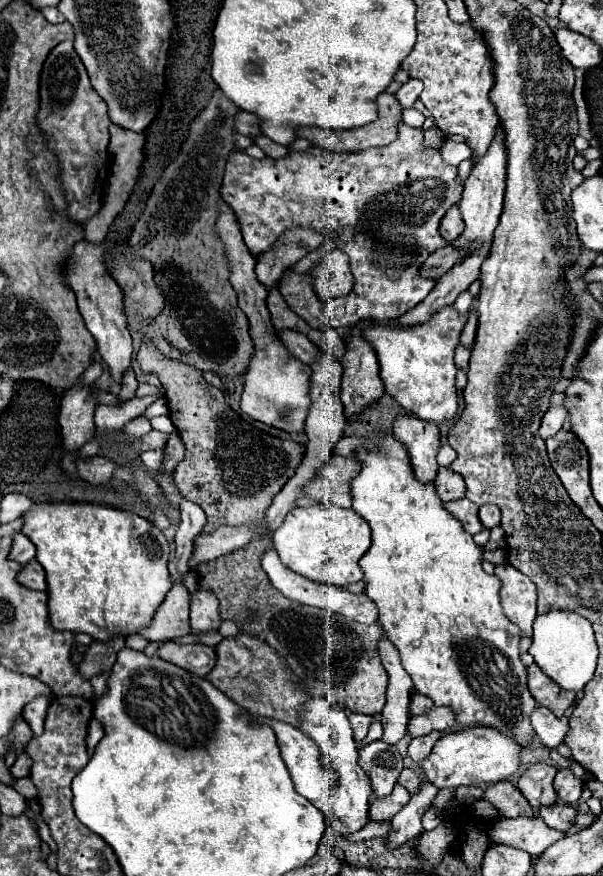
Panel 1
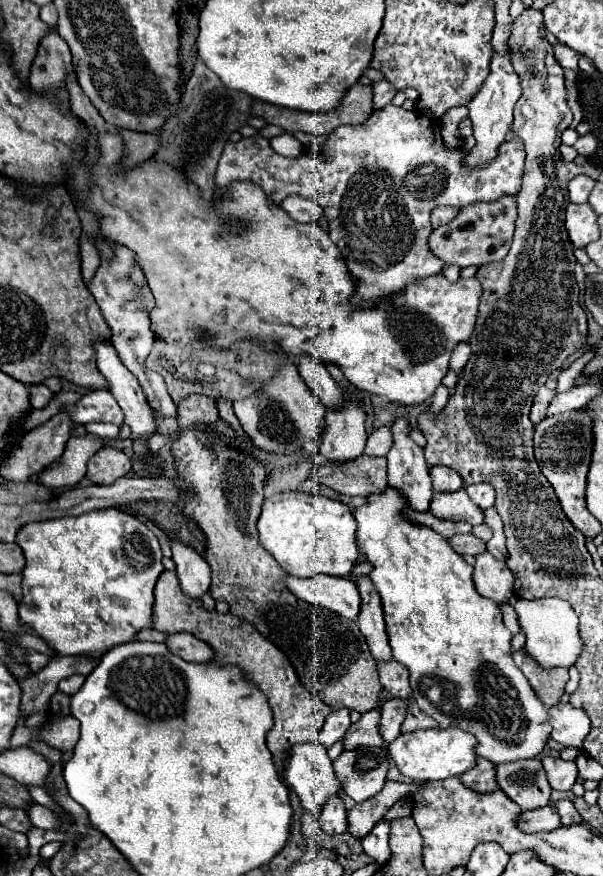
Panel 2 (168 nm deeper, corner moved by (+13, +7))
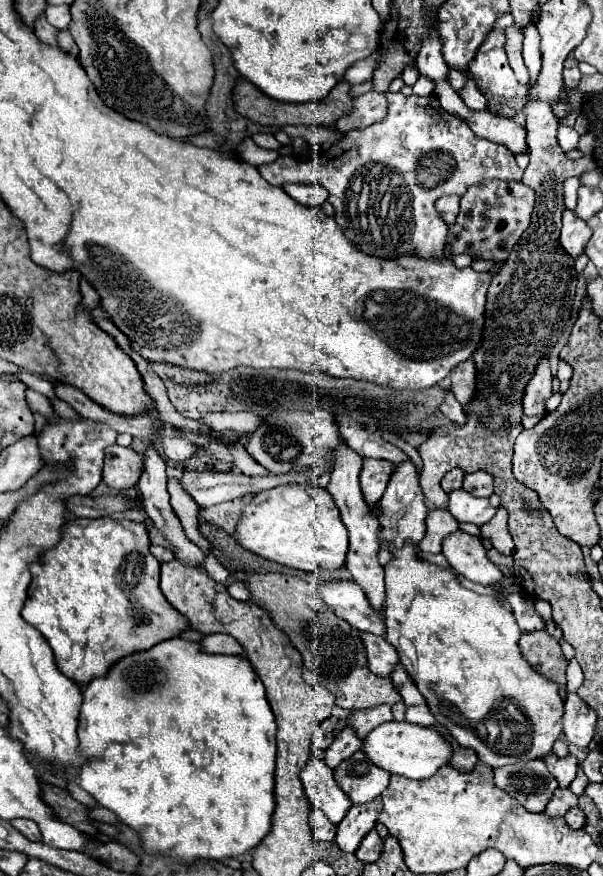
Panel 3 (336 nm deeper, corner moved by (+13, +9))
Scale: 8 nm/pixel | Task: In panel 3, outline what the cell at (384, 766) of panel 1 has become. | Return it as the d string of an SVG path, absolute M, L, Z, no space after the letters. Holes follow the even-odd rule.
M364 751L344 759L334 769L336 781L348 793L352 803L368 803L378 797L390 783L390 773L376 767Z

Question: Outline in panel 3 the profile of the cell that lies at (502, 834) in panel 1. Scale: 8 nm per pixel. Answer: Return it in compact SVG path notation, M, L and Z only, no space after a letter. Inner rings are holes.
M558 789L558 791L552 795L552 799L548 801L544 813L546 813L548 817L564 817L564 813L566 813L568 809L572 809L576 803L578 803L578 797L576 797L570 789Z

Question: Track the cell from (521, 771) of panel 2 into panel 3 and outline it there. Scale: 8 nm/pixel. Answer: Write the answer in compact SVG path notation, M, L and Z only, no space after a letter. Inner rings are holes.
M542 759L514 763L494 769L494 781L528 811L540 813L558 789L556 779L548 773Z

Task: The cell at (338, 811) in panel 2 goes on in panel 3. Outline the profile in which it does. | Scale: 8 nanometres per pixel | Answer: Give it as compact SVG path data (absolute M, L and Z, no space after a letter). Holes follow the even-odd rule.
M318 809L310 813L310 829L318 841L334 841L336 837L336 825Z

